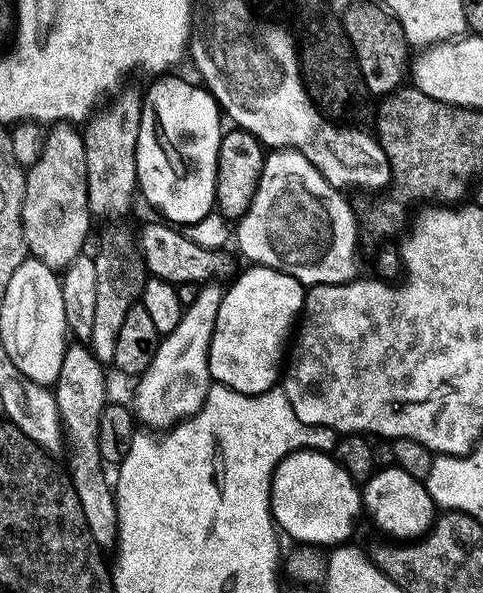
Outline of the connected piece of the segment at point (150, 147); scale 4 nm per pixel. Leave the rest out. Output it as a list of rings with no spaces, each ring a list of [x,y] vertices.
[[[179,75],[160,76],[156,80],[159,82],[148,91],[143,101],[140,141],[137,147],[138,192],[157,212],[163,213],[164,222],[175,227],[186,227],[201,223],[201,219],[208,217],[216,208],[217,167],[225,134],[225,117],[219,104],[206,88],[198,84],[190,85],[175,76]]]

